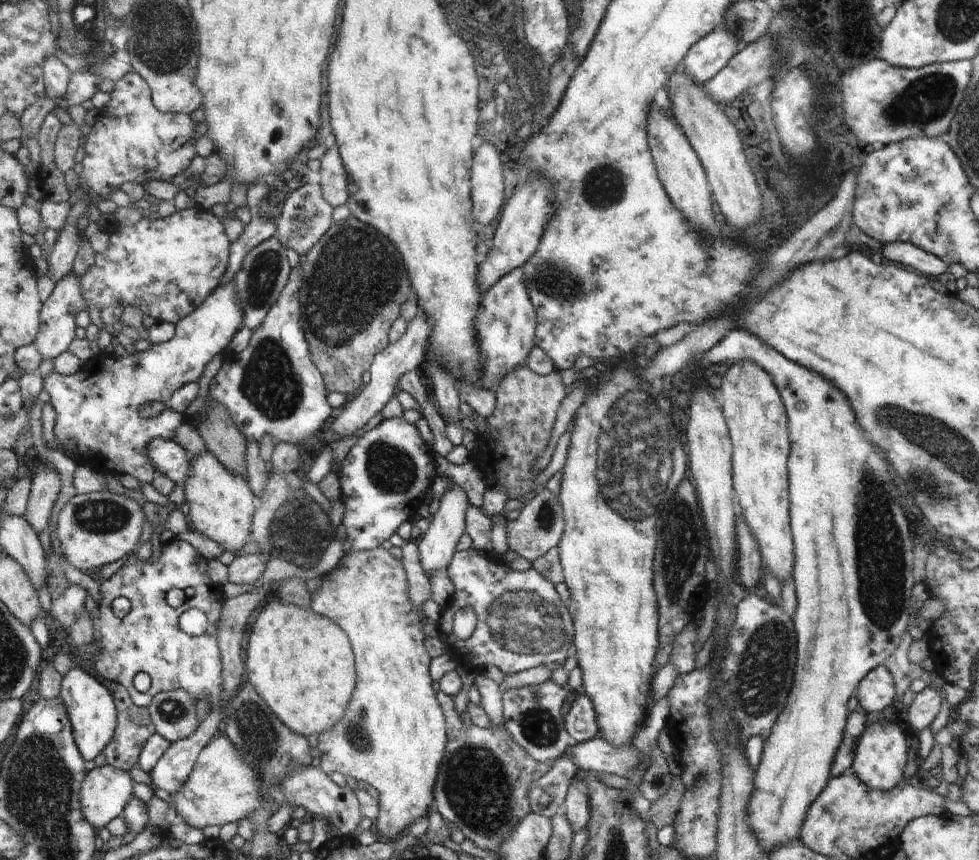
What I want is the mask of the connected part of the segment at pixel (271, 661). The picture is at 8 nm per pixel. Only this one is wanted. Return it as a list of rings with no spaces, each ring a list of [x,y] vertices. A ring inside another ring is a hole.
[[[284,600],[265,602],[251,619],[243,651],[245,680],[252,683],[272,712],[292,732],[303,737],[320,734],[342,718],[354,690],[357,670],[348,635],[333,620]]]

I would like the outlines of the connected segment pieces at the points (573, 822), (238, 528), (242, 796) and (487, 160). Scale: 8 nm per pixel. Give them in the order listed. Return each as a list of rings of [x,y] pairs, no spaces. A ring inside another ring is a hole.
[[[574,777],[571,780],[563,808],[564,816],[575,833],[587,827],[590,818],[589,796],[582,779]]]
[[[210,451],[190,458],[191,471],[183,486],[185,502],[189,504],[192,530],[218,542],[224,552],[233,552],[252,540],[253,514],[256,496],[242,475],[229,471]]]
[[[219,734],[200,751],[195,767],[184,786],[172,795],[177,820],[196,828],[222,826],[238,822],[256,811],[261,804],[261,780],[255,770],[242,758],[230,739]]]
[[[482,142],[474,152],[471,199],[473,220],[482,224],[490,224],[504,206],[502,164],[498,152],[488,142]]]

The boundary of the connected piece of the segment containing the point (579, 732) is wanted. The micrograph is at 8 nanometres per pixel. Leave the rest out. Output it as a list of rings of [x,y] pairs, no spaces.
[[[586,693],[578,694],[564,715],[564,728],[576,744],[585,743],[599,735],[597,714]]]

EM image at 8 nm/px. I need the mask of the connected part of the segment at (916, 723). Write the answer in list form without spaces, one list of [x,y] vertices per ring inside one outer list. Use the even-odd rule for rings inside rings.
[[[926,687],[919,692],[907,710],[907,721],[914,730],[924,730],[934,722],[936,714],[940,712],[942,696],[934,687]]]

